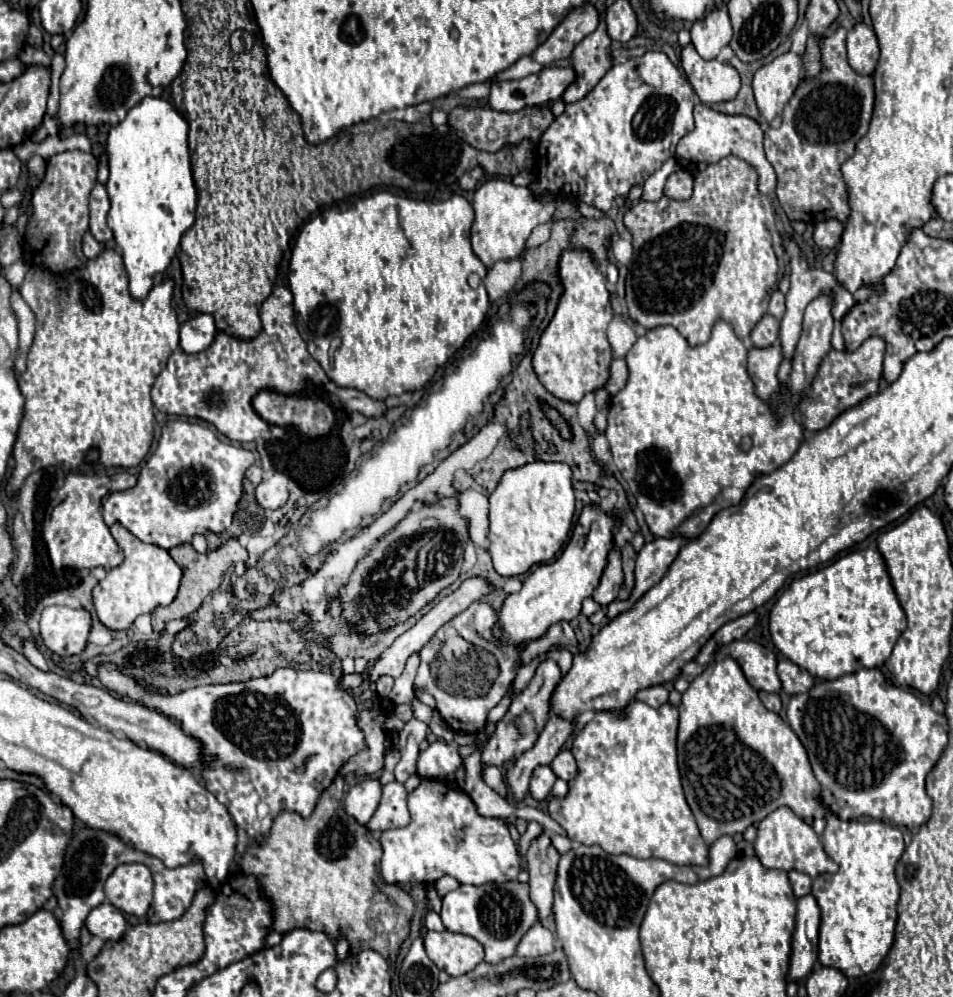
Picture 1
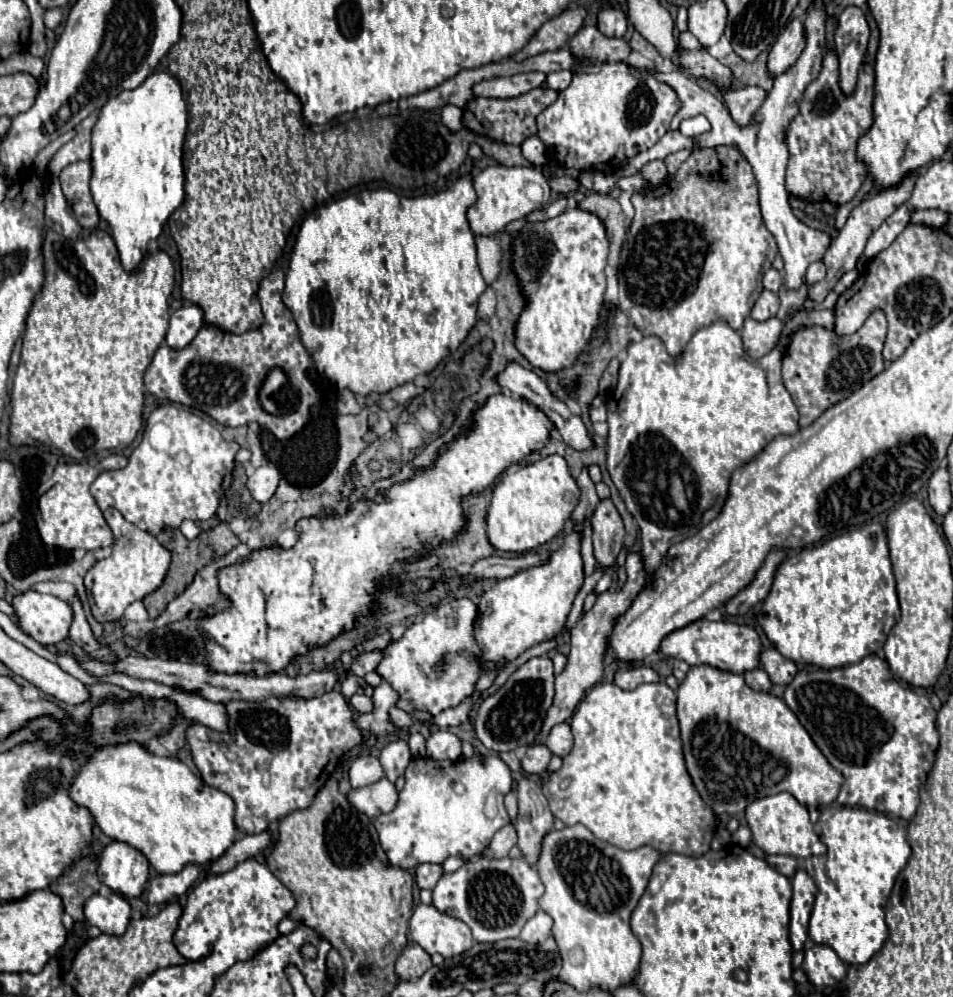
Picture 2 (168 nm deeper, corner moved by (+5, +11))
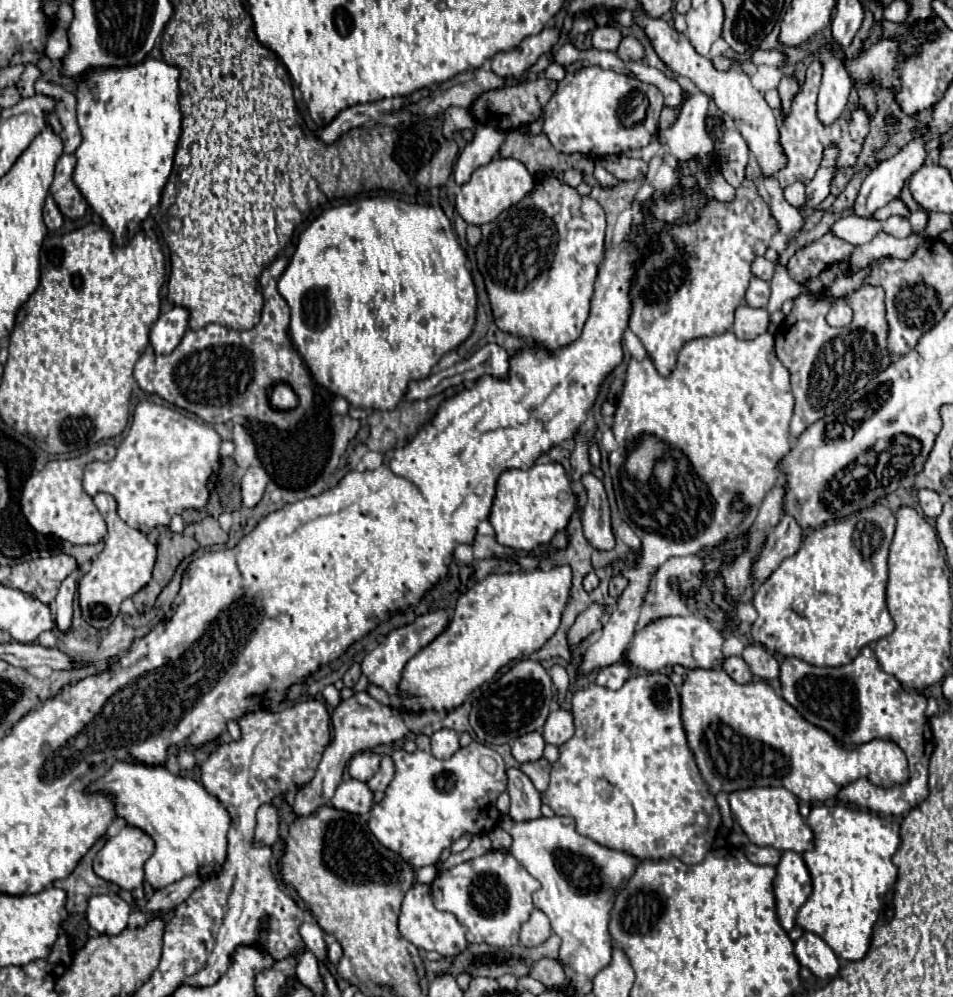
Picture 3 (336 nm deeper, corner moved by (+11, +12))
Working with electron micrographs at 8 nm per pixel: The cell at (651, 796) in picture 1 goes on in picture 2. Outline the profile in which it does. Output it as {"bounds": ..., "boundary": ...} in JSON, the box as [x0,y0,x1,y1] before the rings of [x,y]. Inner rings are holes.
{"bounds":[543,682,717,858],"boundary":[[[665,682],[643,684],[635,690],[623,690],[615,684],[597,684],[577,706],[571,732],[575,738],[573,750],[563,758],[563,766],[543,784],[543,794],[555,818],[565,826],[583,824],[599,840],[621,850],[635,850],[651,844],[661,852],[675,852],[691,858],[703,856],[709,850],[717,818],[711,808],[703,804],[695,786],[691,786],[681,752],[675,692]]]}

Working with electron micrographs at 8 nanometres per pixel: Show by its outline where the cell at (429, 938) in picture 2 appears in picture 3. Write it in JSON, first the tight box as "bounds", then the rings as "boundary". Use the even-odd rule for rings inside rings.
{"bounds":[399,883,465,957],"boundary":[[[415,883],[405,899],[403,899],[403,907],[401,907],[401,915],[399,915],[399,933],[411,941],[415,947],[423,949],[423,951],[437,951],[439,955],[447,957],[447,955],[459,955],[465,947],[465,927],[459,925],[459,921],[445,911],[435,909],[433,901],[431,901],[431,885],[421,885]]]}

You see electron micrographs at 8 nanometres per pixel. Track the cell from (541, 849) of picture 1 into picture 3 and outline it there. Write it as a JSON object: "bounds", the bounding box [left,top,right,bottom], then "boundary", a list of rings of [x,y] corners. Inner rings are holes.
{"bounds":[507,769,541,821],"boundary":[[[507,769],[507,793],[511,797],[509,813],[515,821],[541,817],[541,793],[521,769]]]}

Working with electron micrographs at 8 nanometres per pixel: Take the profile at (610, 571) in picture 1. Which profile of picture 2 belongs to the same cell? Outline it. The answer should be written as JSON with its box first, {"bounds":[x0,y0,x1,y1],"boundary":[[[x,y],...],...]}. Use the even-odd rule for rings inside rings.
{"bounds":[593,500,623,568],"boundary":[[[601,500],[593,514],[593,548],[595,548],[595,560],[599,568],[615,566],[617,554],[623,548],[623,520],[613,506],[613,502]]]}

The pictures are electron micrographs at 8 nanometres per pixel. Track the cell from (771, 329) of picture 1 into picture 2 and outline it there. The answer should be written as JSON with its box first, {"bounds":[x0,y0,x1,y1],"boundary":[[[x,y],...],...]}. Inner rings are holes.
{"bounds":[751,290,779,322],"boundary":[[[763,290],[759,300],[755,302],[755,306],[751,310],[751,318],[757,320],[757,322],[765,322],[765,320],[769,320],[777,314],[777,308],[779,308],[777,294],[771,294],[769,290]]]}

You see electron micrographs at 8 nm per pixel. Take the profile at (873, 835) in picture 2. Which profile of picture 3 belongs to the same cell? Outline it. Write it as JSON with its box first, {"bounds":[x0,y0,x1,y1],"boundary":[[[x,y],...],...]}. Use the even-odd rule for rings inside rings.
{"bounds":[797,805,899,961],"boundary":[[[813,805],[805,821],[815,835],[815,847],[803,853],[811,873],[813,893],[801,905],[797,925],[819,935],[837,957],[857,961],[865,957],[883,899],[897,881],[897,867],[891,863],[891,857],[899,847],[899,835],[877,813],[845,805]]]}

